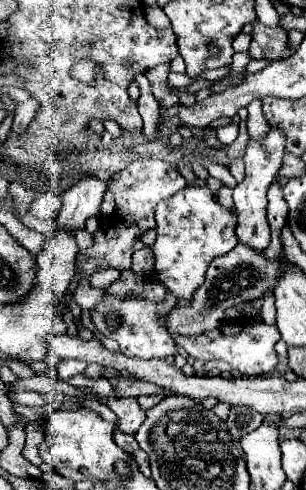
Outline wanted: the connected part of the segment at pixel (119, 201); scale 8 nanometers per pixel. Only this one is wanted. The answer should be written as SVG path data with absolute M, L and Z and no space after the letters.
M139 158L113 176L113 184L107 188L107 192L103 196L103 204L101 204L101 226L93 234L95 246L81 250L77 256L77 266L81 270L85 270L85 278L73 292L73 300L81 306L83 312L91 310L101 300L101 296L105 292L105 290L89 288L89 284L87 284L87 278L97 268L97 262L107 262L109 266L119 268L119 270L131 270L133 242L141 236L141 232L153 228L155 206L161 200L171 198L185 186L187 186L187 182L179 174L179 170L173 164L159 160L159 158Z

